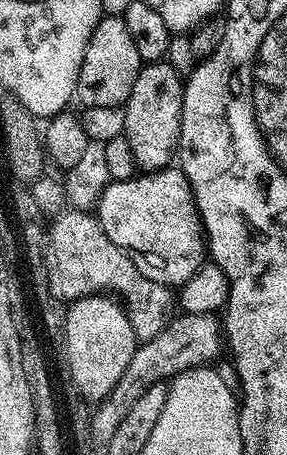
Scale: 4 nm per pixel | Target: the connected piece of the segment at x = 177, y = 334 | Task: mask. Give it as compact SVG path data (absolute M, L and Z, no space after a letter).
M184 312L170 317L169 322L151 340L140 343L137 351L131 356L131 362L119 377L119 382L111 389L105 406L97 414L96 432L100 436L115 436L119 424L131 412L131 407L139 401L139 396L151 388L151 384L172 380L184 370L193 370L197 366L209 366L216 363L223 354L223 326L213 314L187 314Z

